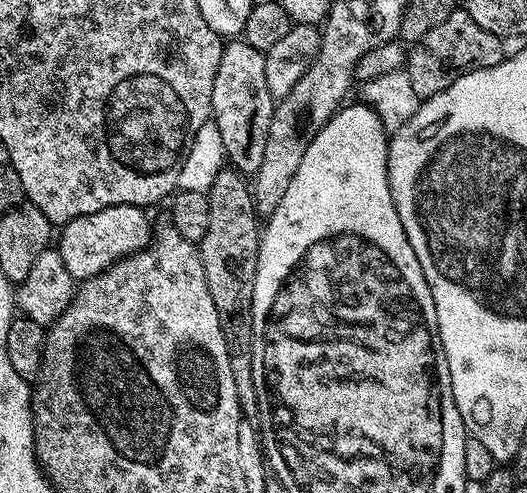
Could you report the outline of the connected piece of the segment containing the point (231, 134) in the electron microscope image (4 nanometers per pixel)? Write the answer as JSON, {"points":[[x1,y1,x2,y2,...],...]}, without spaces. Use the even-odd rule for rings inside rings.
{"points":[[231,40,221,52,217,76,213,80,211,113,225,144,227,162,244,176,253,176,265,157,265,140,269,140,269,120,273,120,275,99,265,80,265,53,242,40]]}

